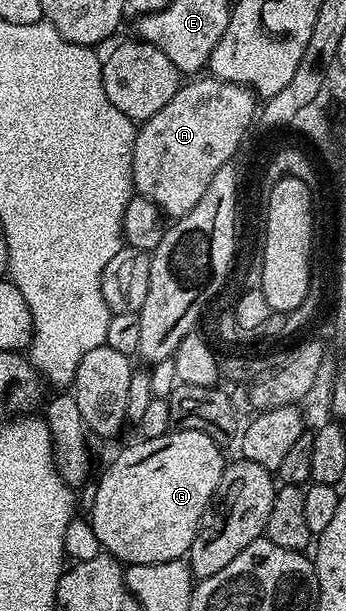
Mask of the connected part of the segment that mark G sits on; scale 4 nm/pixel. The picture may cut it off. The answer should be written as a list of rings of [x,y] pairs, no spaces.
[[[171,429],[160,437],[139,438],[137,442],[124,448],[99,477],[88,522],[92,525],[103,552],[114,556],[123,565],[148,565],[156,561],[183,558],[189,552],[202,515],[210,506],[210,500],[220,485],[220,477],[228,462],[227,456],[222,456],[223,448],[212,441],[208,433]]]

